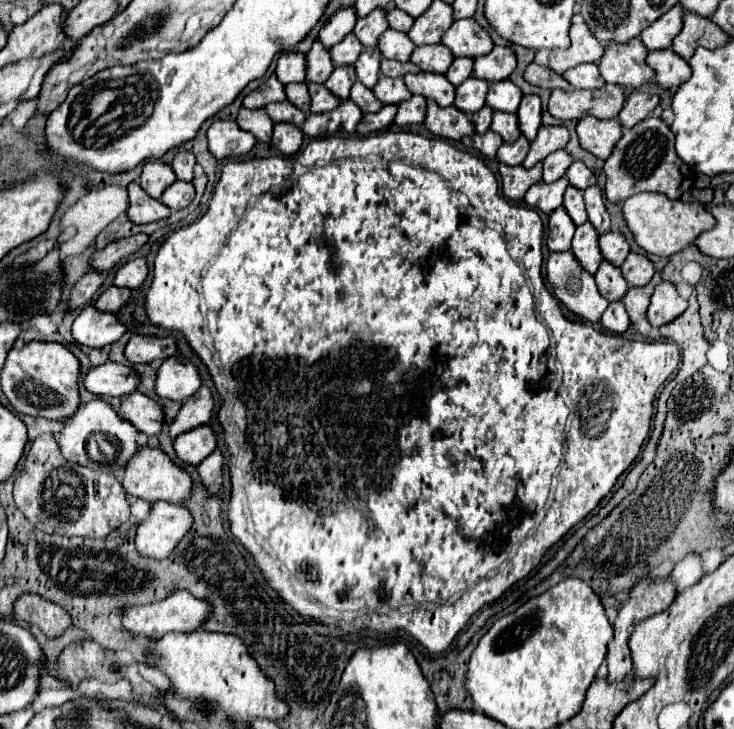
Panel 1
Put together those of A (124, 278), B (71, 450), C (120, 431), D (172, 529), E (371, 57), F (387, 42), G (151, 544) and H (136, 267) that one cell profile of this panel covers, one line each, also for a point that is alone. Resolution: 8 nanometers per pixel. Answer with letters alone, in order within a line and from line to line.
A H
B C
D G
E
F

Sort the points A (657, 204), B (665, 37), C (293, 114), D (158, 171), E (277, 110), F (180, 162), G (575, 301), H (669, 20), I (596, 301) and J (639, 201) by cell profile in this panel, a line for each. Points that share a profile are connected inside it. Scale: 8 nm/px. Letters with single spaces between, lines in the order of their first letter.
A J
B H
C E
D
F
G I

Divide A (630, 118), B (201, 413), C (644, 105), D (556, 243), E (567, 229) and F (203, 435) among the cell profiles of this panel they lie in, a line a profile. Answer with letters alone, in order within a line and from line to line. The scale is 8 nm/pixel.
A C
B
D E
F

